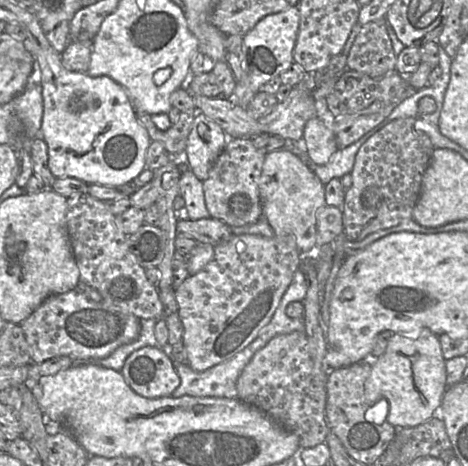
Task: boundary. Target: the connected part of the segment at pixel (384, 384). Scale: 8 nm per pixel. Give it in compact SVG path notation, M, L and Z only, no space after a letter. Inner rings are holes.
M422 328L412 337L392 334L385 353L372 365L364 393L370 407L380 400L387 401L385 419L393 427L411 428L432 418L446 389L445 359L439 338L428 328Z

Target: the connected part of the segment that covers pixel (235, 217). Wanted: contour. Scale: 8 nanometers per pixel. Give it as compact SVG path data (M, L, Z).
M228 139L203 181L204 200L210 218L229 227L253 224L262 218L259 178L265 155L255 148L251 139Z

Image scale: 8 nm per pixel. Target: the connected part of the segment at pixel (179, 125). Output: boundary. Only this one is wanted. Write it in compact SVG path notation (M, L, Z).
M135 112L137 120L146 129L151 142L160 142L171 156L184 153L195 114L181 112L175 124L167 131L160 131L151 121L150 115Z

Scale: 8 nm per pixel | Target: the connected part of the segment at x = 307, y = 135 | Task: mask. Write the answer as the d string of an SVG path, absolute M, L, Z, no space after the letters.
M317 117L306 122L302 139L309 159L316 165L328 163L338 149L333 131Z

